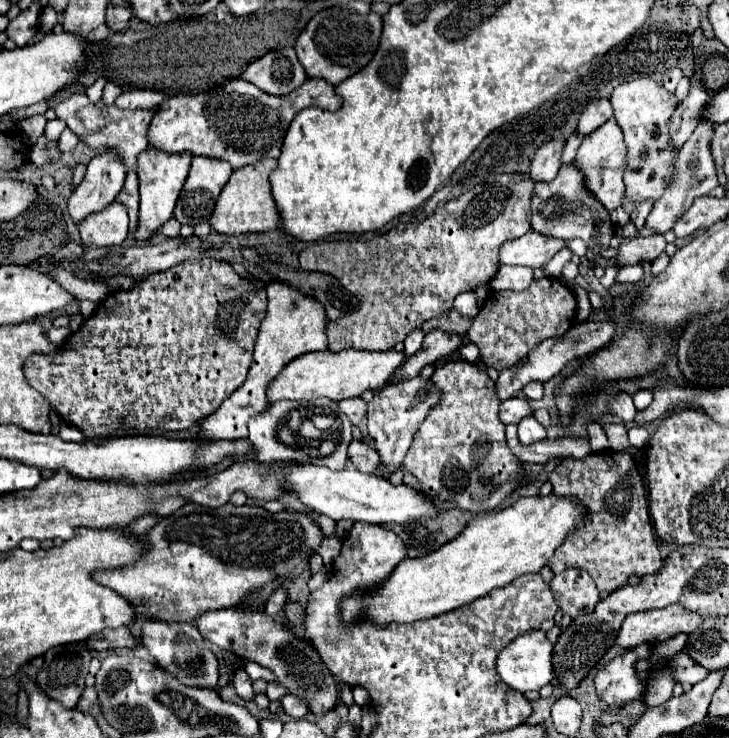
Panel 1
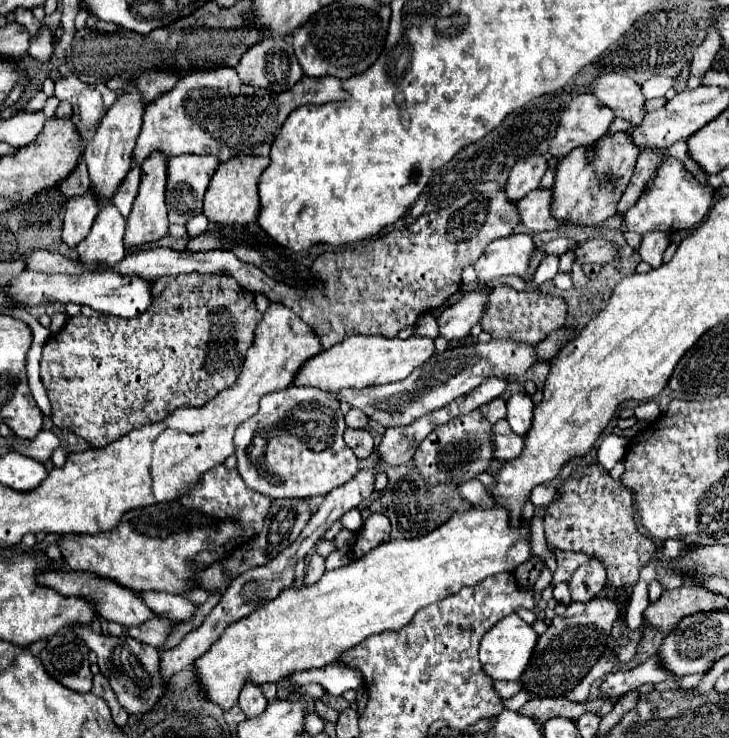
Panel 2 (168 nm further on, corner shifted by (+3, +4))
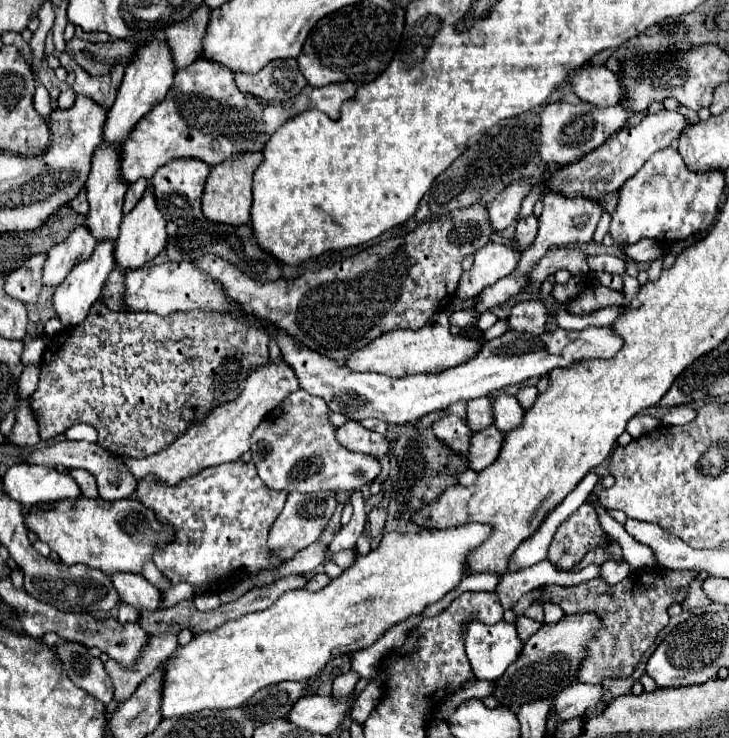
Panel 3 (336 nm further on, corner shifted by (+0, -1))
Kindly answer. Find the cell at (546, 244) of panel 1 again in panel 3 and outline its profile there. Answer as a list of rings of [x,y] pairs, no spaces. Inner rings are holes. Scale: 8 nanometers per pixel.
[[[486,243],[474,253],[474,265],[462,273],[456,297],[472,299],[486,287],[510,275],[520,261],[520,253],[500,243]]]

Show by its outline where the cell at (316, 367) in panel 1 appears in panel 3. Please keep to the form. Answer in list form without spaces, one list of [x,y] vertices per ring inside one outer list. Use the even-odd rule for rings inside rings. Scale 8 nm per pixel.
[[[442,311],[436,313],[422,329],[394,329],[390,333],[382,333],[382,337],[376,337],[370,345],[366,345],[366,349],[354,353],[354,357],[350,357],[346,365],[350,365],[354,371],[374,371],[390,377],[402,377],[412,373],[440,373],[474,359],[480,349],[482,341],[464,335],[452,335],[450,321]]]

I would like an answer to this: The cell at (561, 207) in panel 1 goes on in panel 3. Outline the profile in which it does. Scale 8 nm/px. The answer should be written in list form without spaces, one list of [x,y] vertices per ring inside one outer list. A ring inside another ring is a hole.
[[[530,215],[526,219],[520,219],[518,225],[516,225],[516,235],[514,235],[512,249],[518,251],[518,253],[526,251],[532,245],[532,241],[536,237],[536,231],[538,231],[538,219],[534,215]]]

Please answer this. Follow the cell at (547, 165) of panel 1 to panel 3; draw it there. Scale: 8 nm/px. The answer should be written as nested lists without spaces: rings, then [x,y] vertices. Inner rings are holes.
[[[528,179],[514,181],[502,193],[498,193],[494,197],[494,201],[490,201],[486,205],[488,215],[490,215],[490,227],[494,231],[504,231],[512,221],[516,221],[522,199],[528,195],[530,187],[532,187],[532,183]]]

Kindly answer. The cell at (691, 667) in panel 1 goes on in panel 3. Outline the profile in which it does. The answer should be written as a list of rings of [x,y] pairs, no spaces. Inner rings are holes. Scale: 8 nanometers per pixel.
[[[574,683],[556,695],[550,713],[554,713],[558,721],[570,721],[574,717],[582,717],[588,709],[596,707],[598,701],[602,701],[600,685]]]

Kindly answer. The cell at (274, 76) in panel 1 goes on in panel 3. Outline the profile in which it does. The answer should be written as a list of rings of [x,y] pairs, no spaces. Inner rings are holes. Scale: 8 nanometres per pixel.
[[[278,59],[256,75],[238,73],[234,81],[242,93],[250,93],[266,101],[288,101],[306,87],[306,79],[298,69],[296,59]]]

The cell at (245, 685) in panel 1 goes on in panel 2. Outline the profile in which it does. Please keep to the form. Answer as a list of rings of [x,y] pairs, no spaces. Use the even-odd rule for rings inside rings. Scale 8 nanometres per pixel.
[[[247,680],[247,684],[243,684],[243,688],[239,692],[239,706],[241,706],[241,710],[245,712],[247,718],[263,712],[263,708],[267,706],[267,700],[265,700],[261,688],[255,682]]]

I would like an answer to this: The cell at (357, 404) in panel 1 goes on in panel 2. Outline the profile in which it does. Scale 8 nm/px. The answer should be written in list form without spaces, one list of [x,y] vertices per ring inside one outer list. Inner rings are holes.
[[[351,408],[351,410],[347,412],[347,416],[345,416],[345,422],[347,422],[349,428],[365,428],[365,426],[367,426],[367,416],[363,416],[361,410]]]

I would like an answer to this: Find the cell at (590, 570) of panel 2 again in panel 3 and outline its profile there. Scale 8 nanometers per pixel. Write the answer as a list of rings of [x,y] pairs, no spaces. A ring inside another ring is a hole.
[[[610,559],[610,561],[606,561],[606,563],[602,565],[602,575],[600,575],[600,577],[602,577],[608,585],[616,585],[616,583],[624,581],[628,575],[630,575],[630,565],[628,565],[624,559],[620,559],[620,561]]]

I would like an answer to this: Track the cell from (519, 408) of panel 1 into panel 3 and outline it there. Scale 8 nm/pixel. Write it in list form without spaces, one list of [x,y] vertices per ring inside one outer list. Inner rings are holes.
[[[478,397],[474,401],[468,401],[466,421],[472,431],[478,431],[478,429],[492,425],[494,419],[490,419],[490,397]]]

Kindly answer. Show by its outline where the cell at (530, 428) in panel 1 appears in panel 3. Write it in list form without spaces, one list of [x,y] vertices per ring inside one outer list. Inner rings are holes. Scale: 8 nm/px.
[[[498,395],[492,399],[492,417],[494,427],[498,427],[502,433],[518,427],[522,423],[524,409],[518,405],[518,401],[512,395]]]

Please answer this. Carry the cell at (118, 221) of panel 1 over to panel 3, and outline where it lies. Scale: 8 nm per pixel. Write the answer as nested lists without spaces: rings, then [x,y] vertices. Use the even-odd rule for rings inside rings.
[[[96,245],[94,257],[90,257],[90,261],[84,261],[82,265],[76,265],[70,271],[70,275],[64,279],[64,283],[54,289],[54,295],[52,295],[54,311],[56,311],[58,319],[62,321],[62,325],[66,329],[84,323],[84,319],[88,317],[90,307],[100,297],[100,291],[102,291],[102,285],[104,285],[108,273],[114,267],[116,267],[116,261],[114,261],[114,245]]]

